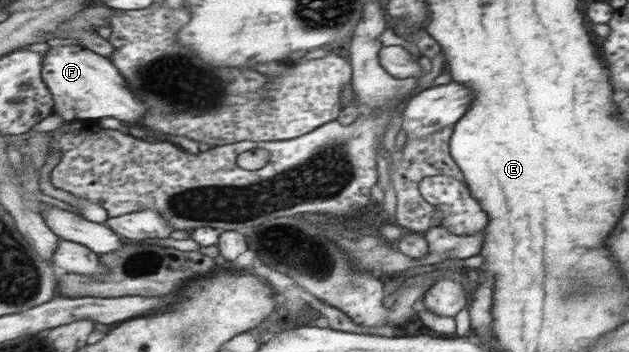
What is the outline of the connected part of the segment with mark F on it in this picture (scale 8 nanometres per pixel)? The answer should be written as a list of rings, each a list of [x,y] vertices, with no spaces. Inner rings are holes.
[[[83,45],[50,47],[45,52],[43,78],[54,98],[55,114],[64,122],[78,118],[94,119],[114,116],[124,124],[138,122],[146,114],[146,105],[132,92],[126,76],[107,56]]]

